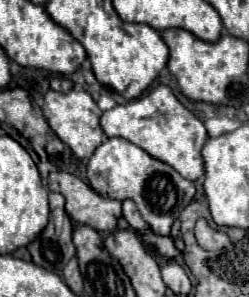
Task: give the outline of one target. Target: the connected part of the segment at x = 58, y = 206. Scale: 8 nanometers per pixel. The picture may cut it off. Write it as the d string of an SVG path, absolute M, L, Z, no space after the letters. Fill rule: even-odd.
M50 192L50 222L42 234L28 246L34 264L60 274L76 254L72 244L72 222L64 210L64 196Z

